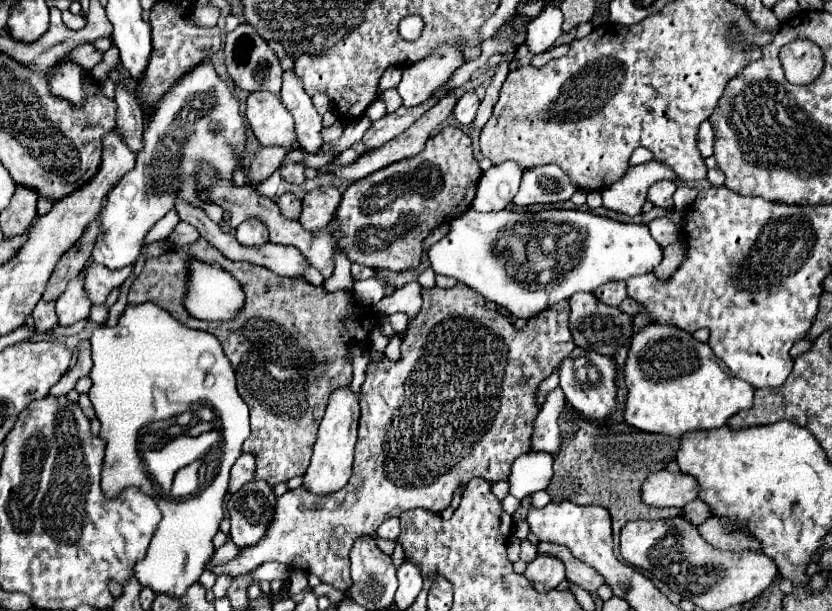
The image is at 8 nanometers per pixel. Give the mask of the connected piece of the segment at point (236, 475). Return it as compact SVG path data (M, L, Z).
M244 452L244 454L234 462L234 466L232 466L232 470L230 470L230 488L228 488L228 490L230 490L230 492L236 492L244 482L254 480L254 476L256 476L254 466L256 466L254 456Z

